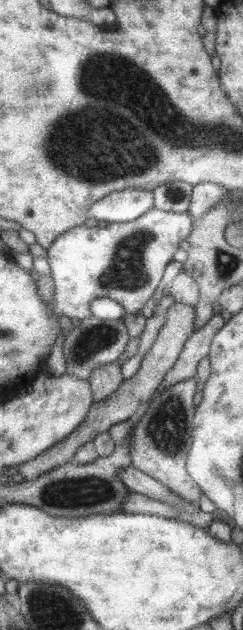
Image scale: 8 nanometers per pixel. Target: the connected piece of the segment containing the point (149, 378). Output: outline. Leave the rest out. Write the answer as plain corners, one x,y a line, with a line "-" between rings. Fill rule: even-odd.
175,302
171,305
166,313
167,319
160,329
155,343
152,344
150,351
144,355
136,374
131,379
122,381
122,384
109,397
101,401
94,401
84,421
80,423
80,426
73,433
70,433
62,440
62,442
51,446
48,450
42,452
42,454
36,456
34,460
18,465
18,472
25,478
25,481
34,480
53,468
73,461
73,456
76,454
76,451
85,442
92,441
96,438
97,434
108,432
111,426
118,424
118,422
128,421
137,412
140,404
146,405
161,386
161,382
164,380
166,373
173,368
174,363
182,353
185,342
194,332
195,316
194,306
182,304
181,302

